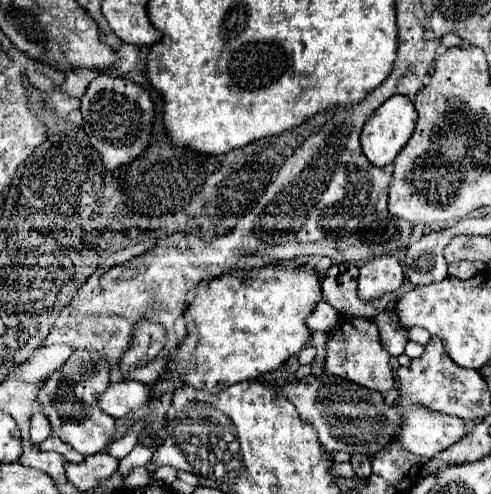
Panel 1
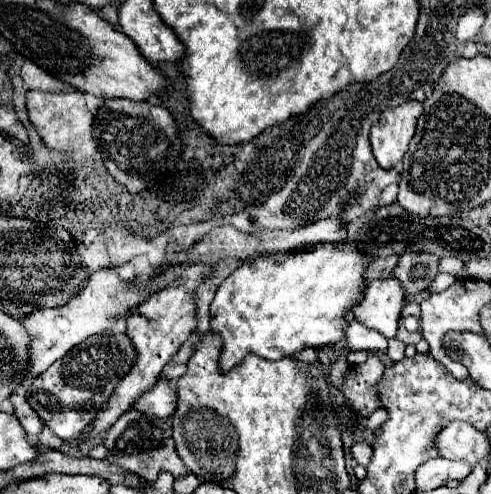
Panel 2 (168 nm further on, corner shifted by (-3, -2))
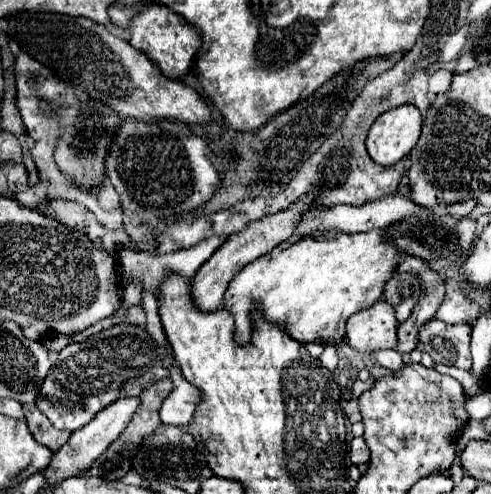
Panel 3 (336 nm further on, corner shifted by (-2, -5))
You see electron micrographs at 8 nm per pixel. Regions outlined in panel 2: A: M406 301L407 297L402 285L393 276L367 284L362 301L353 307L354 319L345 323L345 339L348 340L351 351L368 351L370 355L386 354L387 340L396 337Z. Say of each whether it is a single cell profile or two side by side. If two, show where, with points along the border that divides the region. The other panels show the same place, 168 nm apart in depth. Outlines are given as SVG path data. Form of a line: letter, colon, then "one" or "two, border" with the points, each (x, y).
A: two, border (354, 319), (369, 328), (377, 330), (386, 340)

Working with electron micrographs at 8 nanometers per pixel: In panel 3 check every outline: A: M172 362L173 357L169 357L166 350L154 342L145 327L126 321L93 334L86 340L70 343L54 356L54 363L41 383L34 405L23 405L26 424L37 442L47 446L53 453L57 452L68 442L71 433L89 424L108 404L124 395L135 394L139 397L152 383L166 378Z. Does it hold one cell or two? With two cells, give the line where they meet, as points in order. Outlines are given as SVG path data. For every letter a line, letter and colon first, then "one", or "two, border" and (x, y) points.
A: two, border (34, 404), (38, 411), (57, 429), (67, 429), (72, 432)

